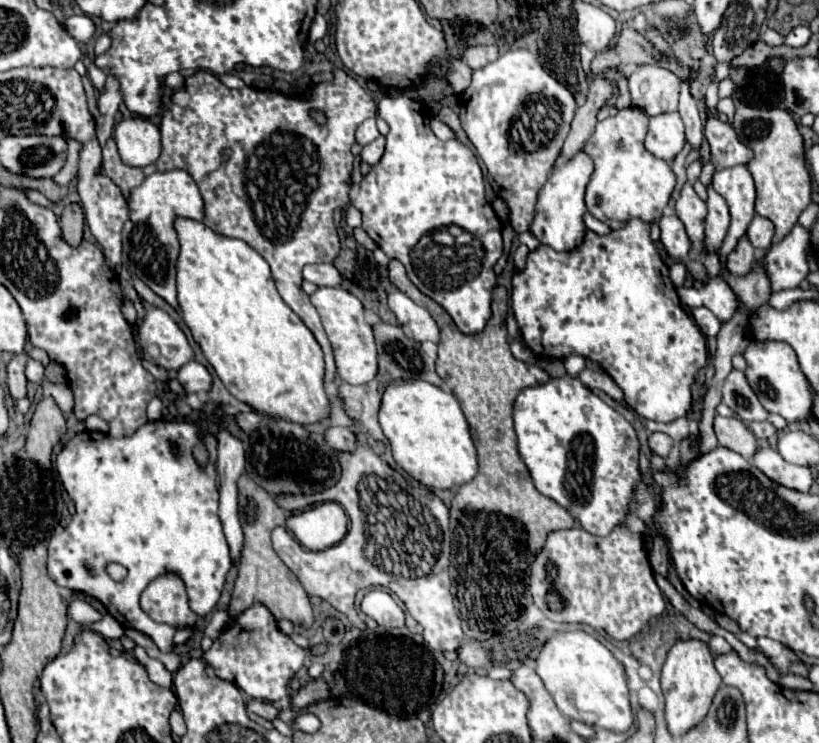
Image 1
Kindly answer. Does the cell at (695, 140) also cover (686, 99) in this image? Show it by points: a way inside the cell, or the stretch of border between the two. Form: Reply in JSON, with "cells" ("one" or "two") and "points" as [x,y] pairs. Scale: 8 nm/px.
{"cells":"one","points":[[697,127]]}

